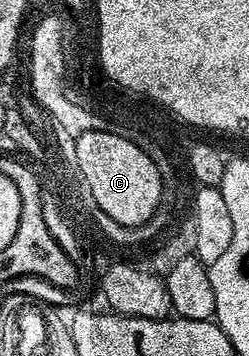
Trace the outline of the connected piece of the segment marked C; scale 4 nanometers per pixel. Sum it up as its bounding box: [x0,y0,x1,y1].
[74,129,162,225]

